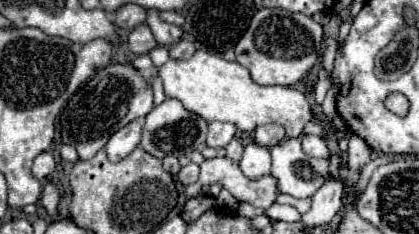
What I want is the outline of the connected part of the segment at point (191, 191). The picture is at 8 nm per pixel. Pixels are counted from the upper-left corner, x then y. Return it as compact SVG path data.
M214 157L206 159L200 165L200 177L196 183L186 187L186 197L198 197L198 193L204 187L210 187L212 183L220 183L224 189L228 189L238 201L250 203L258 209L266 209L276 199L276 183L274 177L266 175L254 183L238 171L238 163L226 157Z

